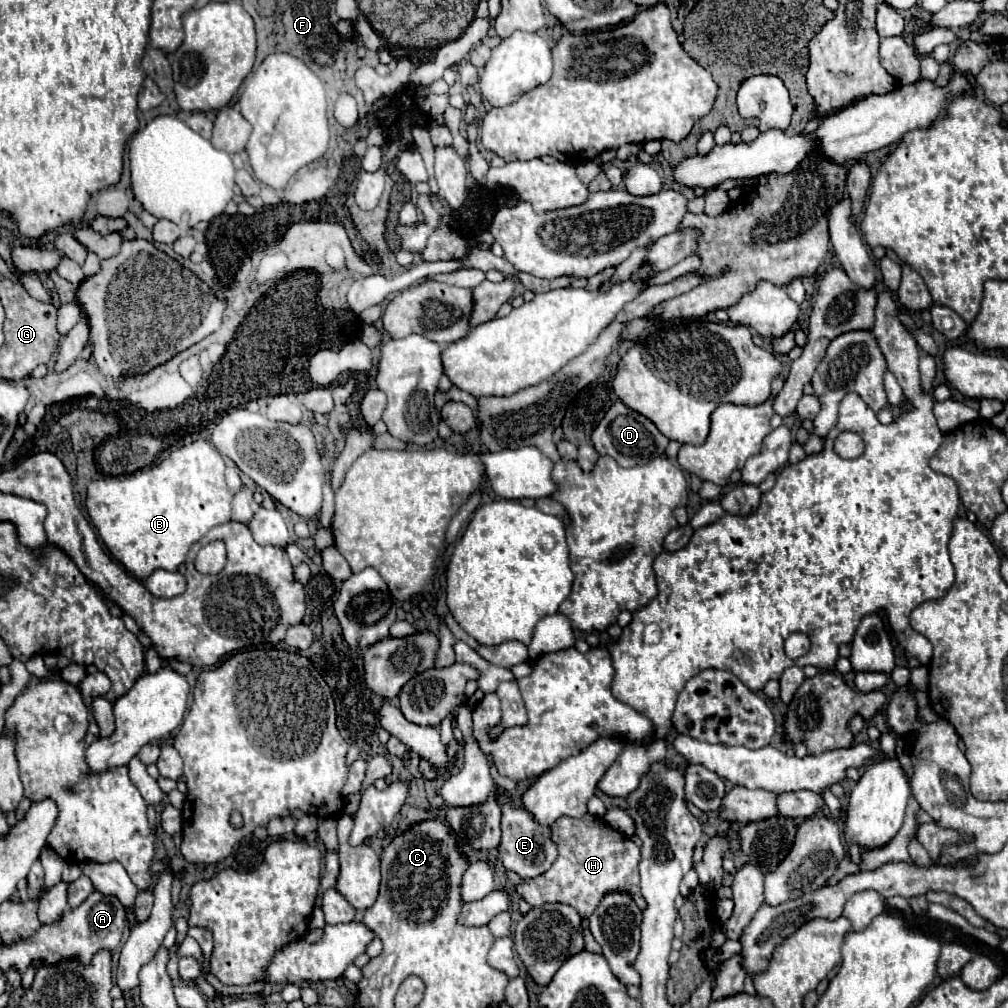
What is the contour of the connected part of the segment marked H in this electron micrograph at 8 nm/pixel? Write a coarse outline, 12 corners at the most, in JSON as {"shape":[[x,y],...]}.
{"shape":[[601,817],[551,825],[559,857],[515,887],[531,907],[587,919],[603,895],[639,889],[639,845]]}

